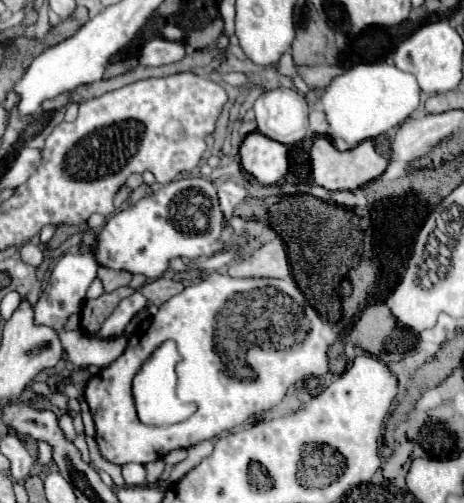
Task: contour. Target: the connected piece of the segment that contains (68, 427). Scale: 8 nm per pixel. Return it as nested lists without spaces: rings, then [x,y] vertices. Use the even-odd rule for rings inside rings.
[[[68,413],[59,418],[59,427],[64,432],[66,439],[73,442],[77,433],[74,429],[73,419]]]

